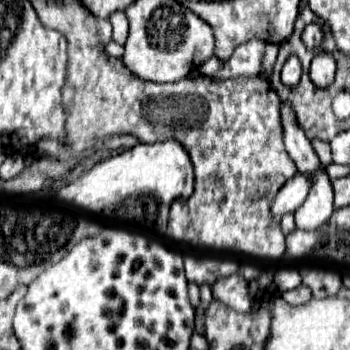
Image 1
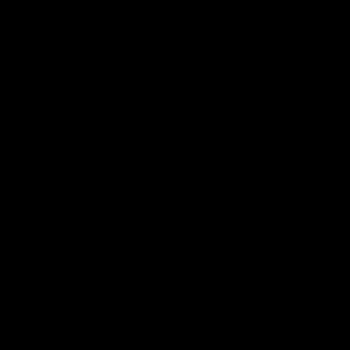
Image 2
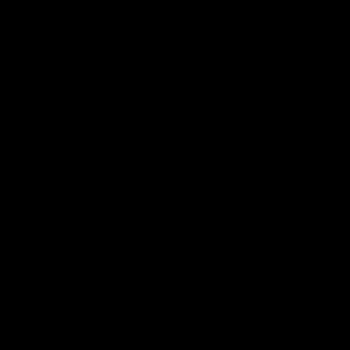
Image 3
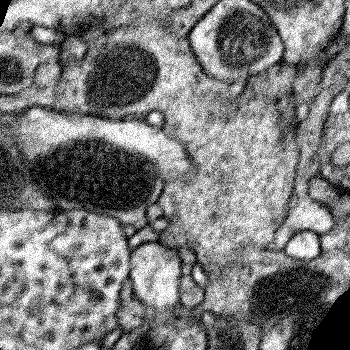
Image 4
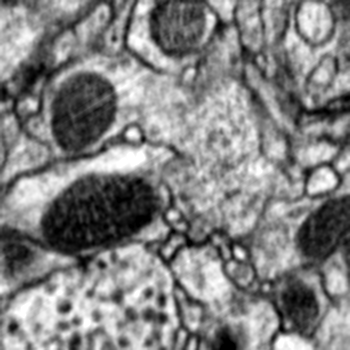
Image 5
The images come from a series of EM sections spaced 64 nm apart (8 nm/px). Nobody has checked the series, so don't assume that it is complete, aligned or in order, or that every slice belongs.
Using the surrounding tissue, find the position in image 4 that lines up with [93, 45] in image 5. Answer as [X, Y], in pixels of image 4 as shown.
[159, 22]

